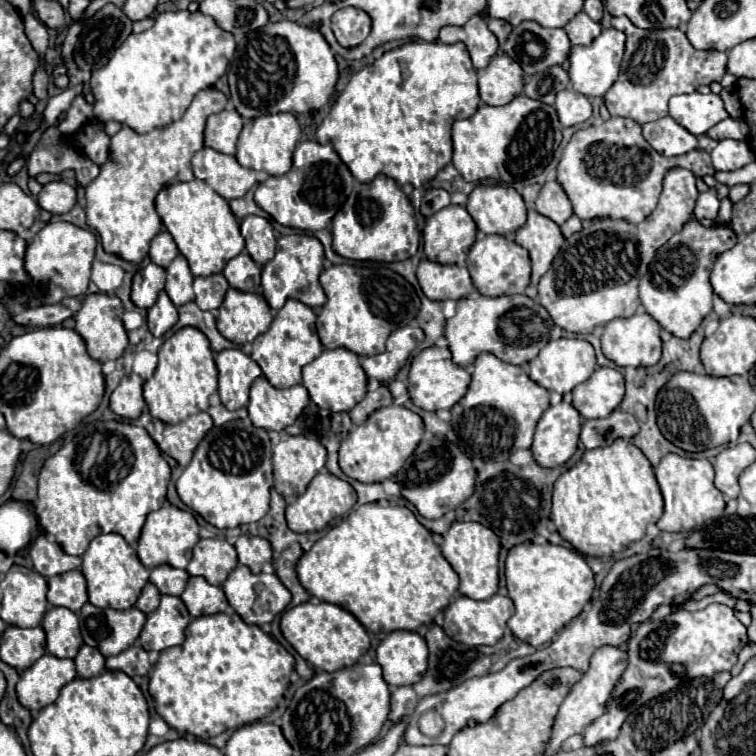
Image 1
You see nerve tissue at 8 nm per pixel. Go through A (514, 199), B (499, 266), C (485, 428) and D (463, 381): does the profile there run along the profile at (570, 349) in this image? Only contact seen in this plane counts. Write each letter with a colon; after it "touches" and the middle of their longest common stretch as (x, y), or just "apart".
A: apart
B: apart
C: touches (536, 382)
D: apart

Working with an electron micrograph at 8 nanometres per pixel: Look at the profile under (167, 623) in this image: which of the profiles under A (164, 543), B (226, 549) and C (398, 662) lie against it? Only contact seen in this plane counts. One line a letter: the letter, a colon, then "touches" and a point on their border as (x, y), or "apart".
A: apart
B: apart
C: apart

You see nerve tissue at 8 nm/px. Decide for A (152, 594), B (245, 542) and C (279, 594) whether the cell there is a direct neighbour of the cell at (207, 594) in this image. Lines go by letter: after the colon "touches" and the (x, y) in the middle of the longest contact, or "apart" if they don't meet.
A: apart
B: apart
C: touches (226, 597)

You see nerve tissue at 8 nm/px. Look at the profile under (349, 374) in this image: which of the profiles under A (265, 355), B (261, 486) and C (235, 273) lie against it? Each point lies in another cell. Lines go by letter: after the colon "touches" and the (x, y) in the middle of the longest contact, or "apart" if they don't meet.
A: touches (308, 363)
B: apart
C: apart

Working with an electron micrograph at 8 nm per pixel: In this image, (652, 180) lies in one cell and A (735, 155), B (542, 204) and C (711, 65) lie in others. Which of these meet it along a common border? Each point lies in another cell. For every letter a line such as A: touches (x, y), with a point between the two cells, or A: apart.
A: touches (711, 162)
B: touches (566, 194)
C: touches (626, 117)

